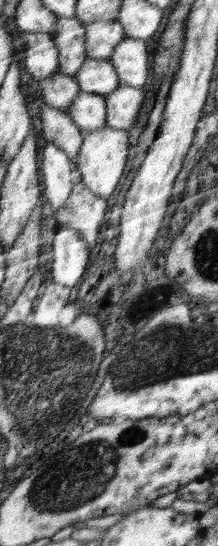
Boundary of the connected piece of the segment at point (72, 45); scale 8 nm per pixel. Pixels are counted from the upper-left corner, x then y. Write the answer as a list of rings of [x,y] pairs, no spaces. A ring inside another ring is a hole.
[[[59,17],[59,22],[50,34],[58,48],[60,71],[75,79],[75,73],[88,58],[84,49],[84,25],[78,19]]]

